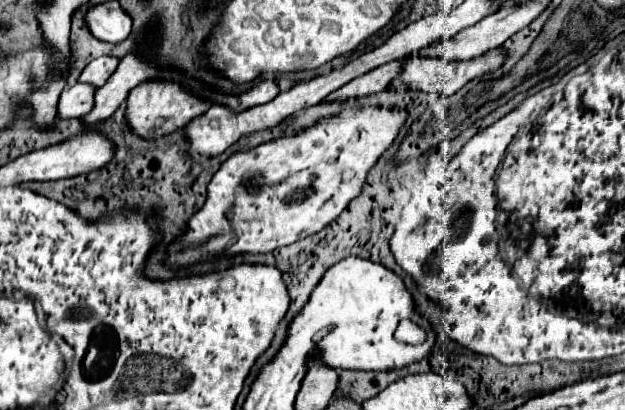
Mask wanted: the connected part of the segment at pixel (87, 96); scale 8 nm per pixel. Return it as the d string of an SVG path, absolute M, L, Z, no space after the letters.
M76 83L70 89L64 89L58 101L58 117L60 119L76 119L86 115L94 105L94 87L86 83Z

